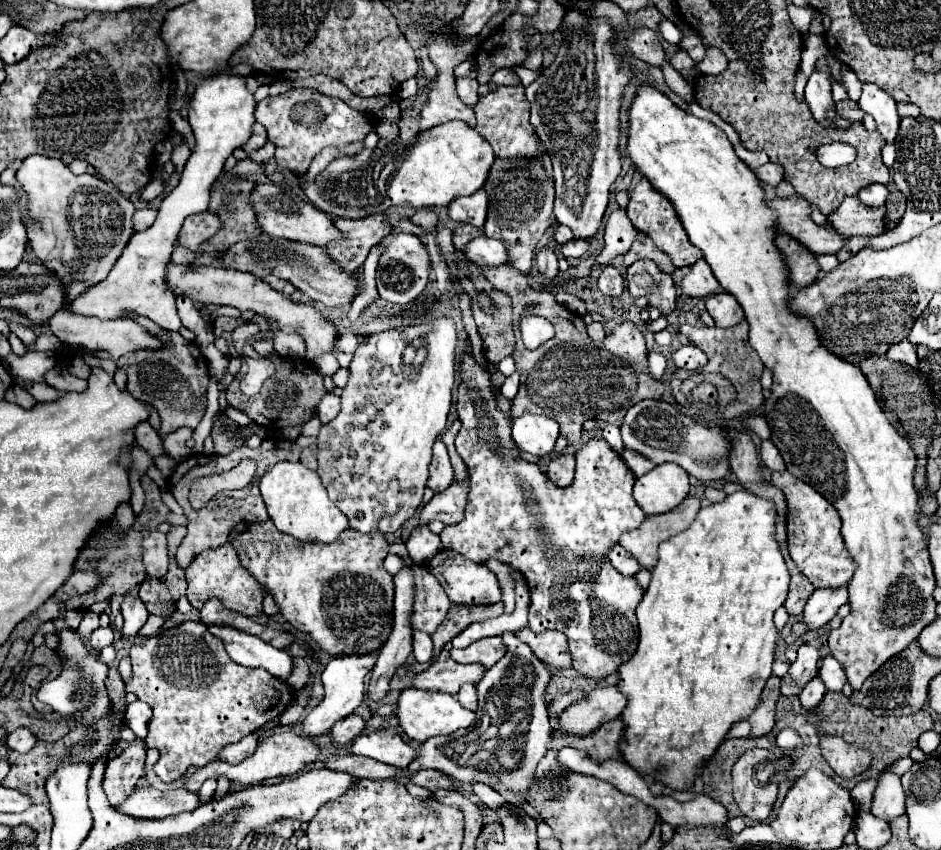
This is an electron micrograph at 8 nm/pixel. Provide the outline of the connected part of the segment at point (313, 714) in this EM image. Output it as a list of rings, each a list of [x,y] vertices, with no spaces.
[[[364,654],[364,656],[336,656],[326,664],[326,668],[322,672],[324,674],[322,682],[324,682],[326,694],[324,694],[322,702],[306,714],[306,718],[302,722],[302,734],[304,736],[314,738],[314,736],[326,734],[334,726],[334,722],[338,722],[344,716],[350,716],[362,704],[364,676],[372,670],[374,662],[376,662],[374,654]]]

